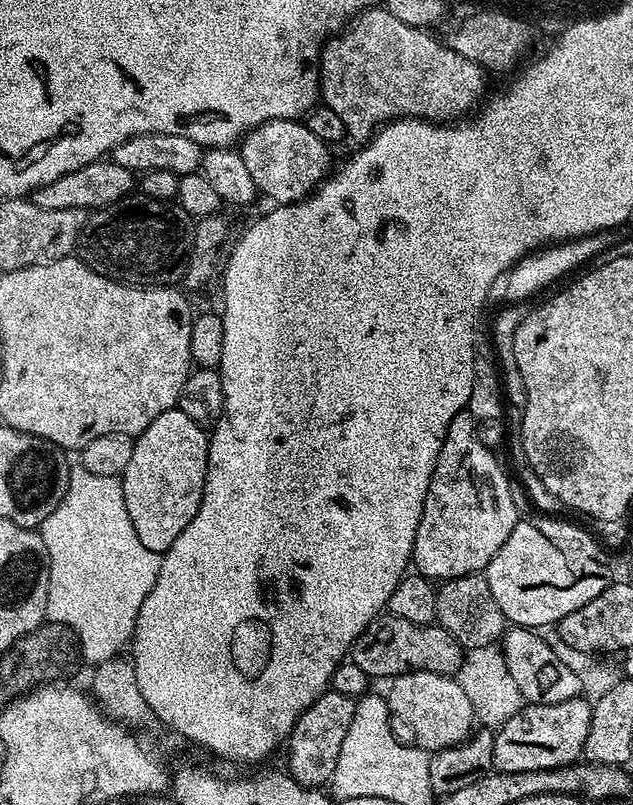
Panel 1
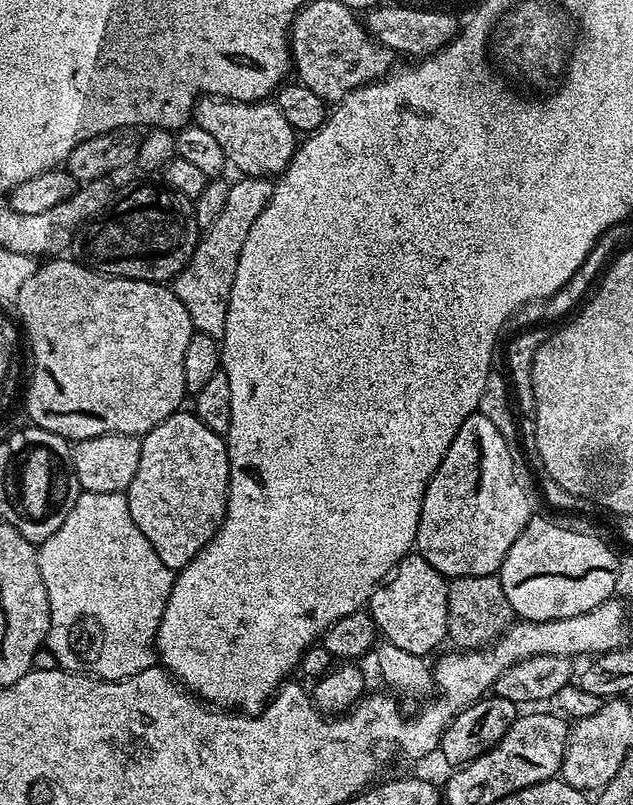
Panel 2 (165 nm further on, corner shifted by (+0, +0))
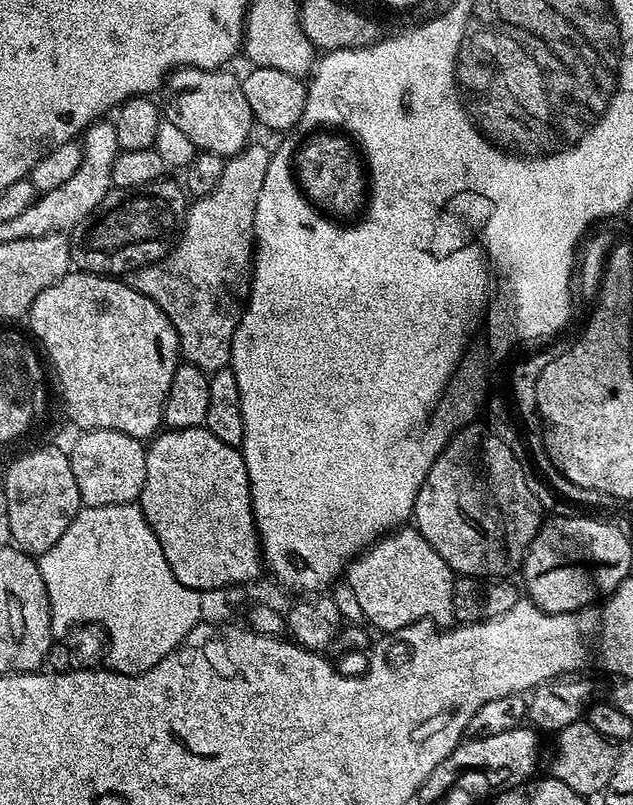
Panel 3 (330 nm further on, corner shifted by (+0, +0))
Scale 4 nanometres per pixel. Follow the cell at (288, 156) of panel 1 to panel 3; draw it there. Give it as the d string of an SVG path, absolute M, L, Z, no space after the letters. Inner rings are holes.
M177 68L168 73L163 85L163 119L174 122L194 142L197 150L231 158L248 147L254 121L246 102L241 77L224 68Z

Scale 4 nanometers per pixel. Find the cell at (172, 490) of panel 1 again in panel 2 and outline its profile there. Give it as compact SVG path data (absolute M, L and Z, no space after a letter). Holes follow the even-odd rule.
M181 410L175 412L170 418L166 418L158 426L154 426L140 440L140 457L138 458L138 471L134 474L134 482L130 482L126 493L128 505L130 506L130 518L134 518L134 526L146 534L146 542L154 546L154 554L166 562L166 566L173 570L185 568L196 555L203 550L214 538L214 534L219 530L220 523L224 520L226 506L228 505L228 477L230 476L230 466L228 465L228 446L225 437L214 434L210 426L206 426L191 411Z

